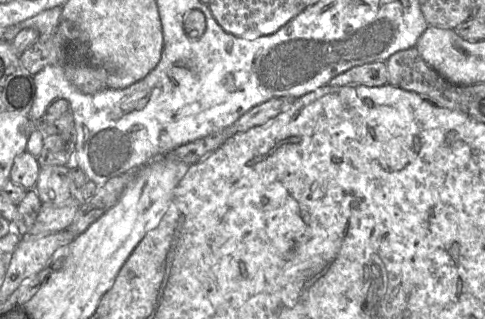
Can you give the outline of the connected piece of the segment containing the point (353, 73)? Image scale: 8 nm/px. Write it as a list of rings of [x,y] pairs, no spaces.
[[[376,61],[355,66],[334,77],[328,84],[332,86],[383,86],[388,83],[385,61]]]

